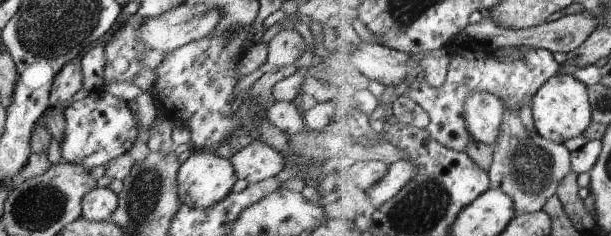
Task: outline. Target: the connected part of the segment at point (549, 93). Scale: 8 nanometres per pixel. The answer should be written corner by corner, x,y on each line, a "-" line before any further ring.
554,75
532,98
533,119
537,132
545,139
565,143
584,135
592,121
592,104
588,100
588,85
574,75

